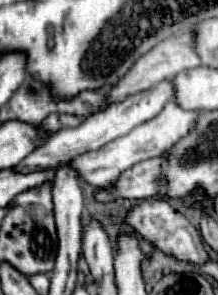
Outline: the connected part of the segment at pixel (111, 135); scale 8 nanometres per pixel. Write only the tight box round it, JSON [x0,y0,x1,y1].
[16,81,174,173]

